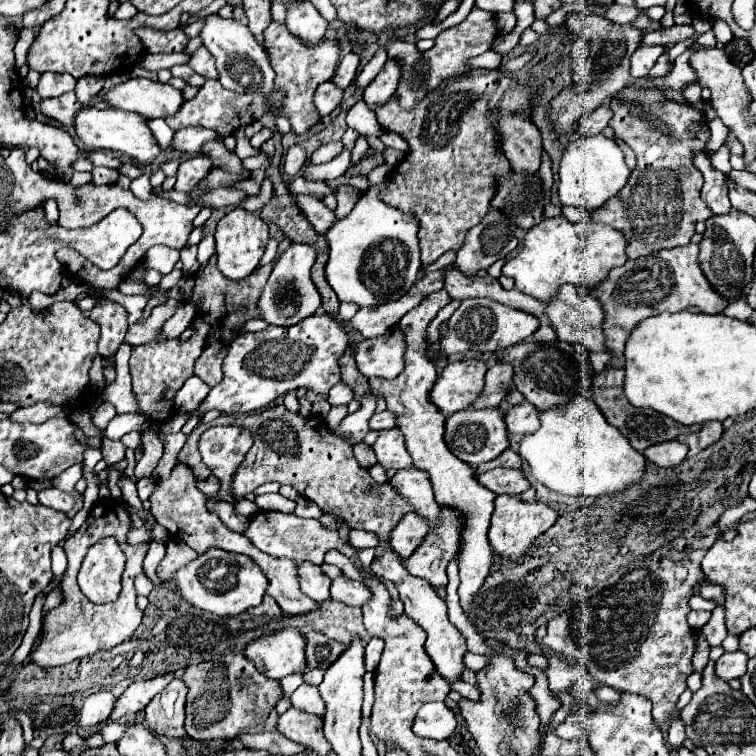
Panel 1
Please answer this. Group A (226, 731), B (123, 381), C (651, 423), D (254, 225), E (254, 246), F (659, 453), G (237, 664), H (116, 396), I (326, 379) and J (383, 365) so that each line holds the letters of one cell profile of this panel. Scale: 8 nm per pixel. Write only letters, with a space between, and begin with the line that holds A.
A G
B H
C
D E
F
I
J

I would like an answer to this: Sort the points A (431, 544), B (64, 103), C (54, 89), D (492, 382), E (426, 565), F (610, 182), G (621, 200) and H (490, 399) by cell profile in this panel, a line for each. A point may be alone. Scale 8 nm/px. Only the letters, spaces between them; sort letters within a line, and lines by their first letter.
A E
B
C
D H
F
G

